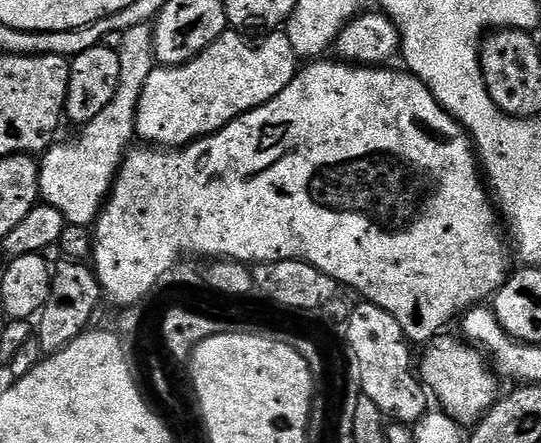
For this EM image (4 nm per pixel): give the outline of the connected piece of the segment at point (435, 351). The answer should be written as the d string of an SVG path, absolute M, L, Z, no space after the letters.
M438 335L424 346L425 354L419 357L419 377L446 415L461 427L472 427L498 401L496 381L499 377L480 349L456 336L445 336Z

